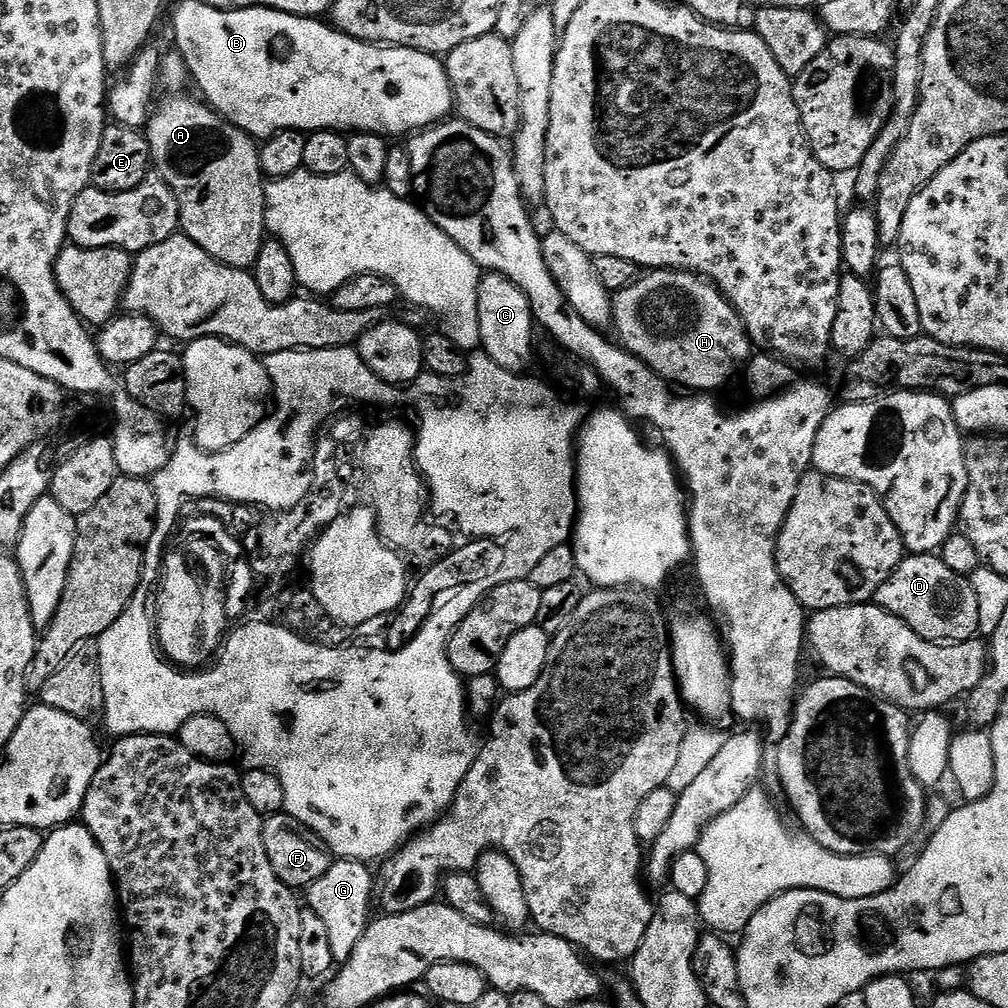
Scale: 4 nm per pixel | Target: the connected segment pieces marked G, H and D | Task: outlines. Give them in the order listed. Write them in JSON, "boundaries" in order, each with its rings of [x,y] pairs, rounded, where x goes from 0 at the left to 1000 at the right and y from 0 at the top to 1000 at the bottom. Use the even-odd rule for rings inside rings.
{"boundaries":[[[[330,852],[327,863],[323,863],[323,867],[319,867],[319,871],[315,871],[315,875],[312,875],[304,883],[305,898],[310,905],[319,911],[319,915],[323,918],[323,924],[327,930],[327,942],[331,945],[334,957],[342,956],[347,950],[347,946],[351,946],[351,938],[355,938],[355,931],[359,931],[359,927],[371,909],[369,897],[371,901],[371,890],[375,885],[375,873],[370,862],[368,865],[365,861],[368,860],[359,853]]],[[[652,266],[640,269],[638,272],[632,273],[627,281],[612,289],[607,300],[605,321],[606,324],[611,324],[612,334],[610,333],[610,336],[616,345],[632,353],[637,359],[641,359],[641,363],[645,363],[654,373],[660,373],[668,381],[688,389],[709,390],[711,388],[709,385],[716,384],[729,369],[731,372],[737,366],[738,362],[742,360],[743,353],[747,352],[748,349],[746,338],[742,336],[738,326],[736,315],[728,308],[726,301],[718,295],[718,291],[706,279],[698,277],[697,274],[688,270],[676,270],[673,266]]],[[[929,550],[898,551],[896,558],[869,586],[867,598],[895,613],[907,629],[920,635],[949,639],[965,634],[970,628],[970,592],[966,590],[963,574],[946,569]]]]}

